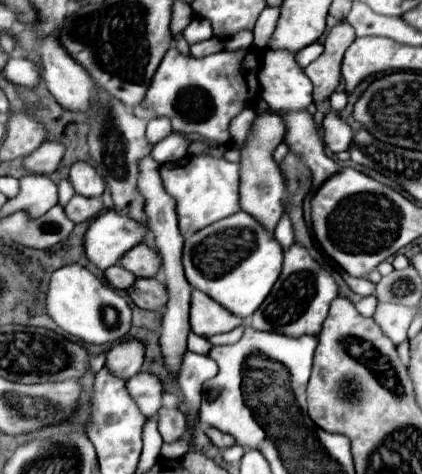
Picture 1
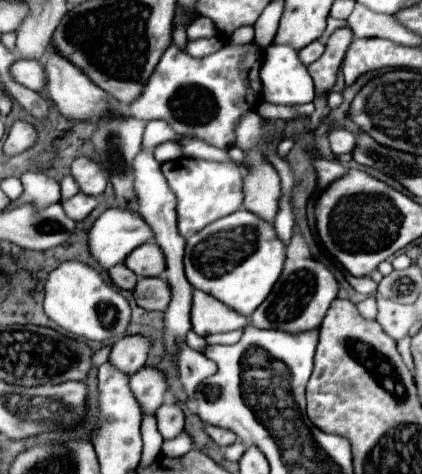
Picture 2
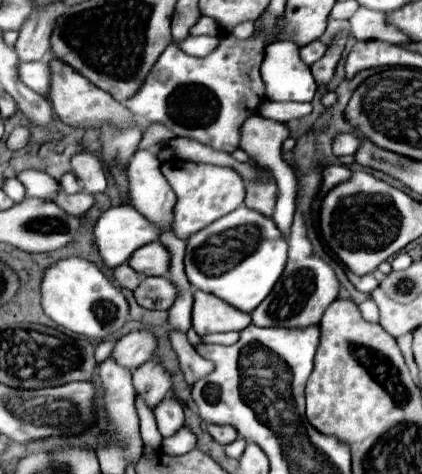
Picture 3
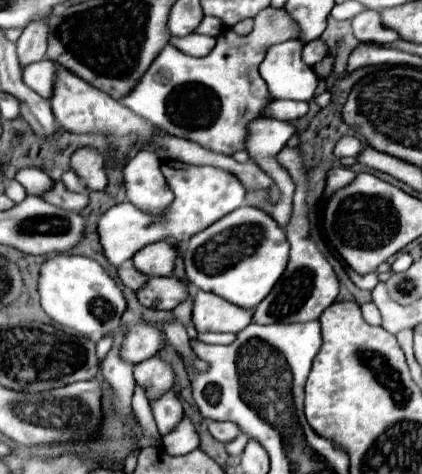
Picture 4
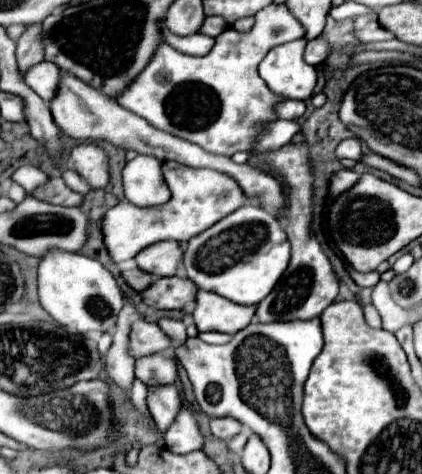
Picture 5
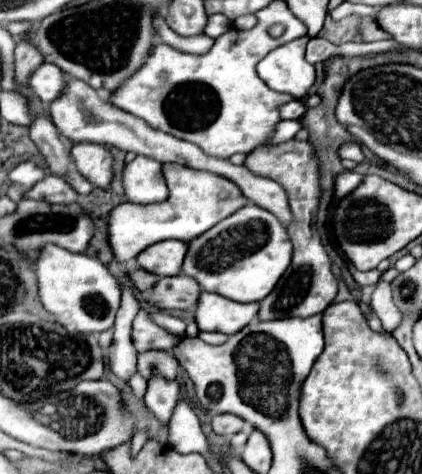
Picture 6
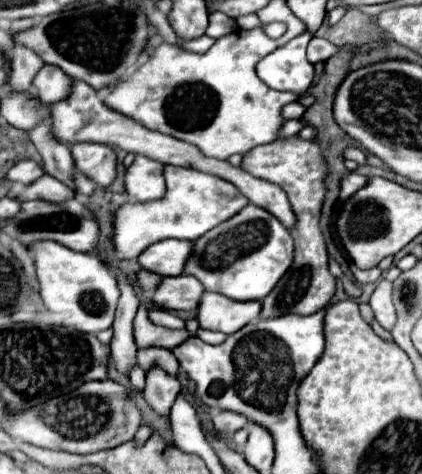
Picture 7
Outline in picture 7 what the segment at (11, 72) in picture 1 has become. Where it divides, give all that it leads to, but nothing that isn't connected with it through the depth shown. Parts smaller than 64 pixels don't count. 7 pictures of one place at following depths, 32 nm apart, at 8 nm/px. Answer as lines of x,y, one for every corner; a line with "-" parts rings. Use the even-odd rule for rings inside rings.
44,66
36,74
32,92
36,92
36,96
40,96
40,100
44,100
46,104
66,100
72,92
72,78
68,74
64,74
60,68

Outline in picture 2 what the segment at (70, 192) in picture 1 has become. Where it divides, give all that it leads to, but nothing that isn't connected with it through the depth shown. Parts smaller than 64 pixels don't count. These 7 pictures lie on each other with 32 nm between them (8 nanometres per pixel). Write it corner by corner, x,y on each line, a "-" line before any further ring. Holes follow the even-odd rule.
70,174
62,178
62,182
60,182
60,190
62,190
62,196
74,196
76,192
80,192
78,184
74,182
74,178
72,178

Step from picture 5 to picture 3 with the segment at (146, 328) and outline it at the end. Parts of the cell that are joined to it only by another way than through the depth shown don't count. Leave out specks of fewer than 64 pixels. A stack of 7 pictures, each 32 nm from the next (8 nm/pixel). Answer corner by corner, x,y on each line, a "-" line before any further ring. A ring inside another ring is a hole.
140,328
124,334
114,346
114,358
126,368
138,368
152,358
156,350
156,334
152,330

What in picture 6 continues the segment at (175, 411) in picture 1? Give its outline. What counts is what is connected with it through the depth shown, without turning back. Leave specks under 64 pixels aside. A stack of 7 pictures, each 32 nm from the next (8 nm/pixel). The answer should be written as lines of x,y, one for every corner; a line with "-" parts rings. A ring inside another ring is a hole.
152,374
148,378
144,402
162,424
170,422
170,416
178,398
180,398
180,384
176,380
168,380
160,374

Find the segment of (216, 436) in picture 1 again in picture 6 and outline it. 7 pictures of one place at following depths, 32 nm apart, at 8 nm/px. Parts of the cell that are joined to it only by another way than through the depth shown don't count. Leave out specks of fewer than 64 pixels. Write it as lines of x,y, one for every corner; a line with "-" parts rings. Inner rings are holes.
214,414
212,418
212,428
218,436
232,436
240,430
246,428
246,422
240,418
240,416
234,416
234,414

